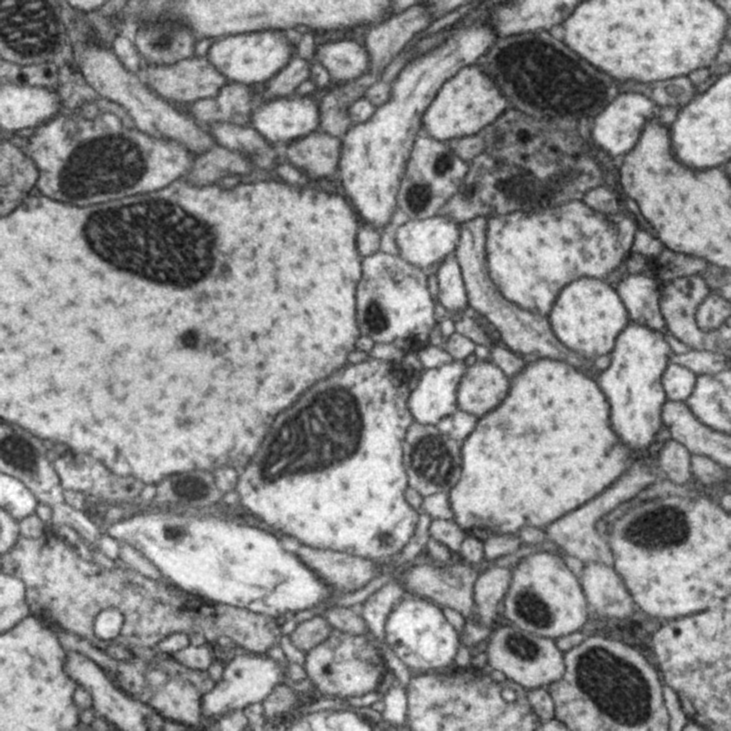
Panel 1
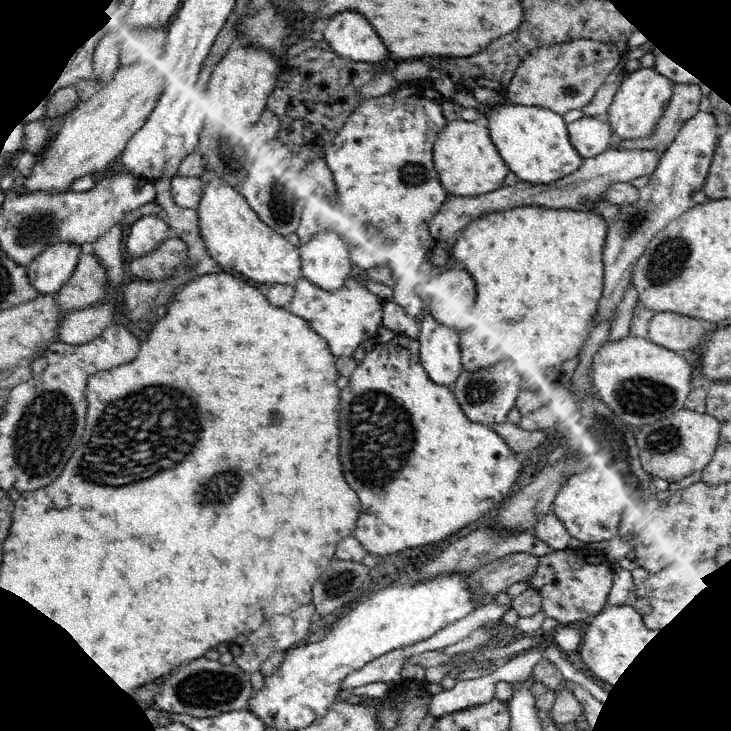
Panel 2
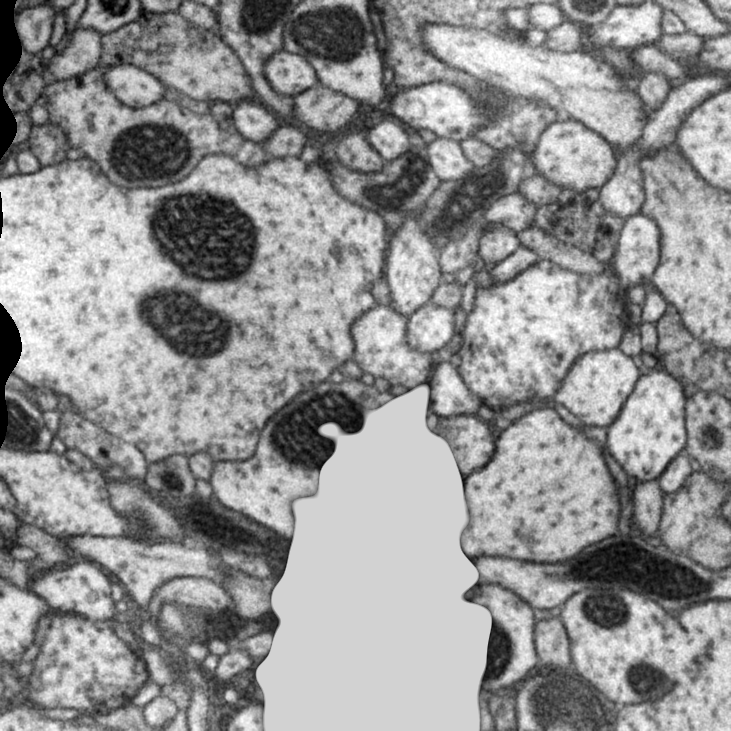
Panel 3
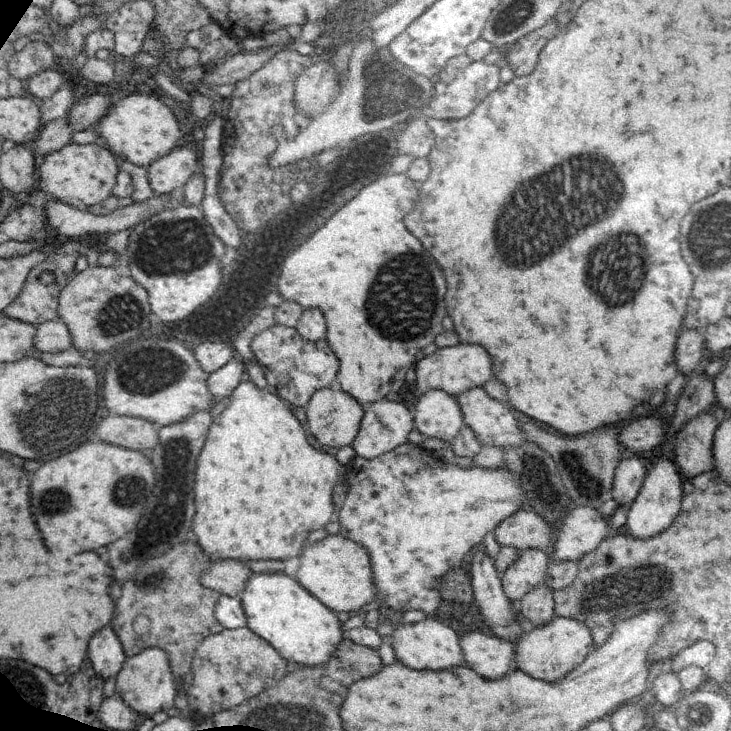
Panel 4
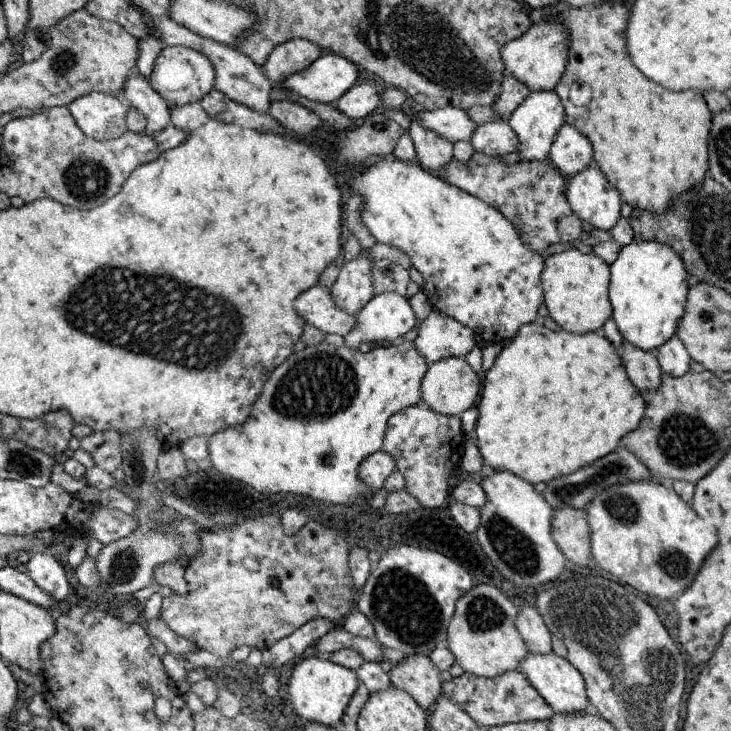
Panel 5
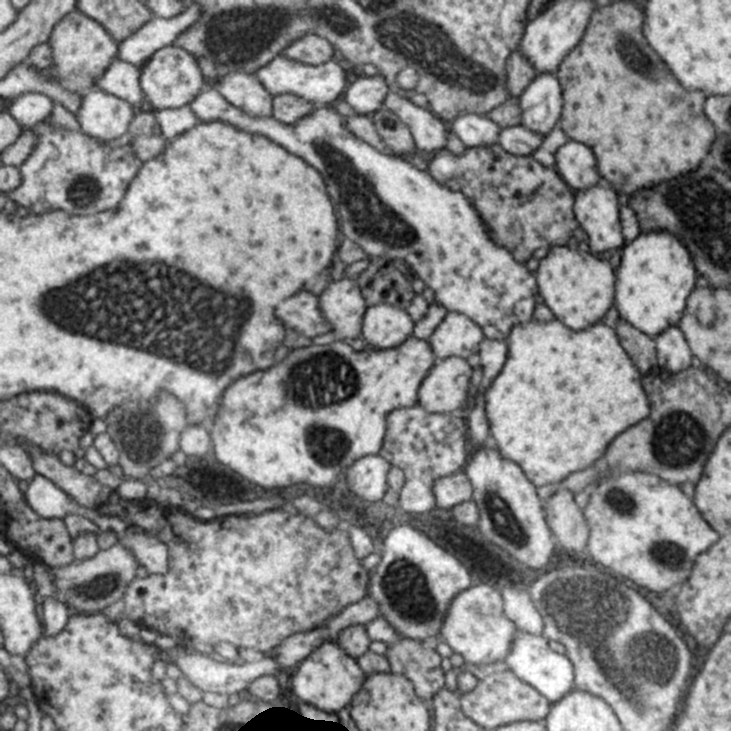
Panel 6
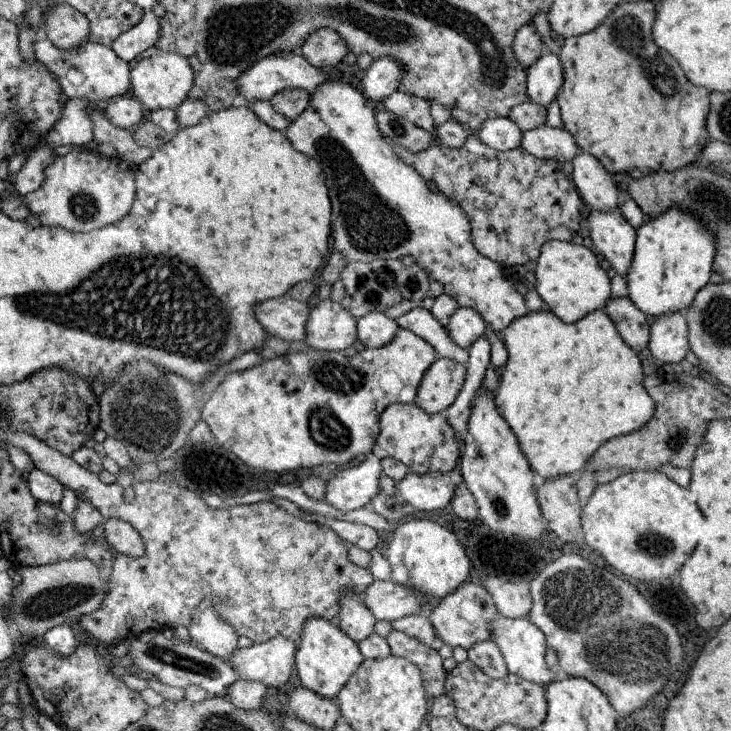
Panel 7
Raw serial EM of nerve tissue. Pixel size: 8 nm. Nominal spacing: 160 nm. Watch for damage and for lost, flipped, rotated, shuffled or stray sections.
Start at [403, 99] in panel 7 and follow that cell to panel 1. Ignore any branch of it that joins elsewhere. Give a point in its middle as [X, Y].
[524, 333]

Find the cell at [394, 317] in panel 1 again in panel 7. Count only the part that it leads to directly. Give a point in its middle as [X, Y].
[284, 319]

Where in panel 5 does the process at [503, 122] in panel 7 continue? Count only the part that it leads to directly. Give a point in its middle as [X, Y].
[451, 123]

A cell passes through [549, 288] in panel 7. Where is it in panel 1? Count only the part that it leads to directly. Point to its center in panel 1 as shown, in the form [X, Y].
[588, 316]

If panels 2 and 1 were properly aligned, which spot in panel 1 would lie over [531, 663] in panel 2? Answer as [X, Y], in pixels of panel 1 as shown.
[256, 682]

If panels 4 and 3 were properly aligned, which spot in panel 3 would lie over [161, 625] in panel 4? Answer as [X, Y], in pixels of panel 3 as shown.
[712, 524]

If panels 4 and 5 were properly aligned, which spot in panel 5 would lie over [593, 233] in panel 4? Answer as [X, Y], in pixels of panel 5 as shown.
[157, 274]

